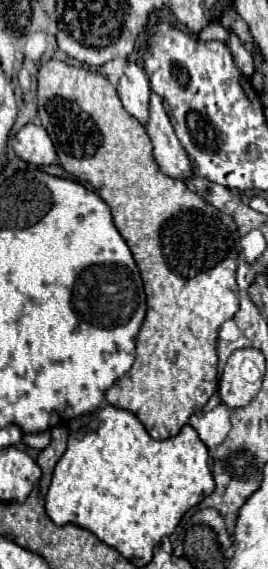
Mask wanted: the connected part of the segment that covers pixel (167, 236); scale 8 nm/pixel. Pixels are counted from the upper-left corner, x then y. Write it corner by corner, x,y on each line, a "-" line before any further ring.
58,59
44,63
38,71
38,117
46,133
52,137
64,171
80,181
88,181
110,205
114,225
128,243
144,283
148,309
136,337
136,361
130,371
106,392
105,398
111,405
132,411
150,437
174,437
186,425
190,415
208,403
218,385
218,329
238,311
236,259
242,251
238,229
230,215
206,203
190,191
184,181
174,181
160,173
146,129
126,113
114,85
100,73
76,69

